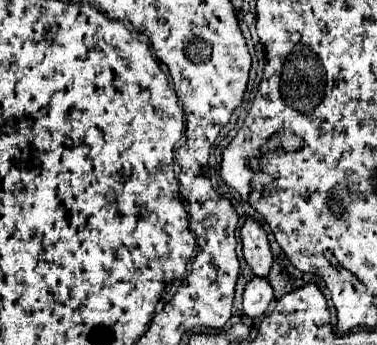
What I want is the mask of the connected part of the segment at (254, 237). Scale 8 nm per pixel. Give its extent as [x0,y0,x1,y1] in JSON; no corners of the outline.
[241,218,273,278]

